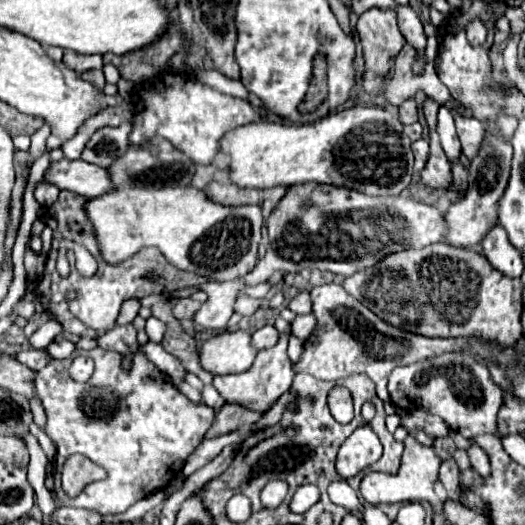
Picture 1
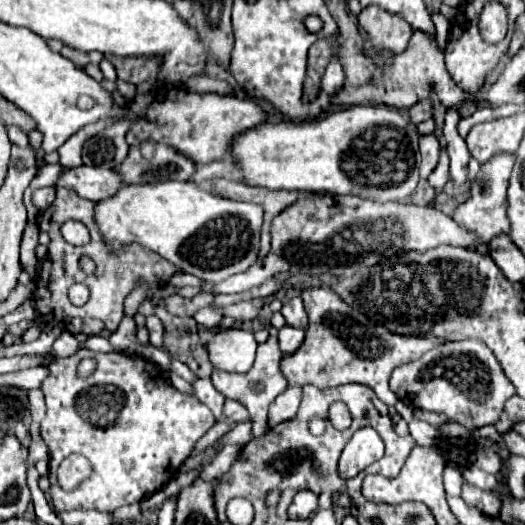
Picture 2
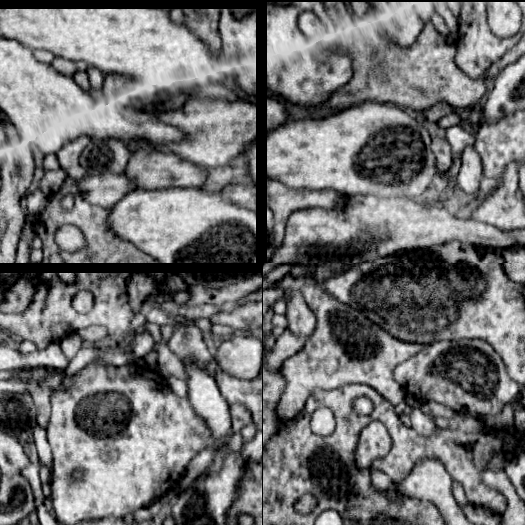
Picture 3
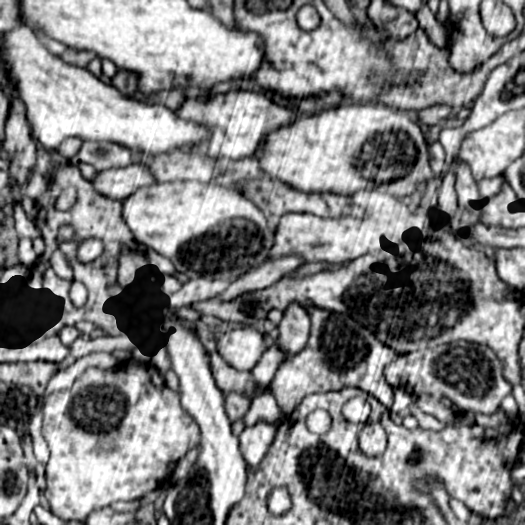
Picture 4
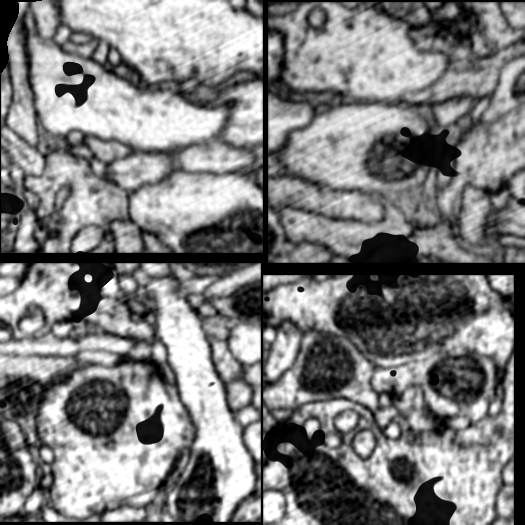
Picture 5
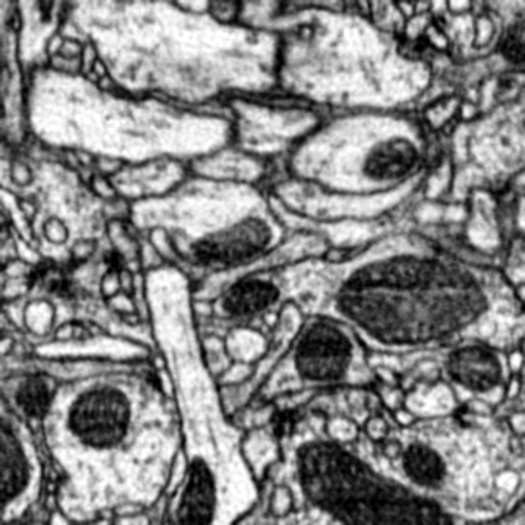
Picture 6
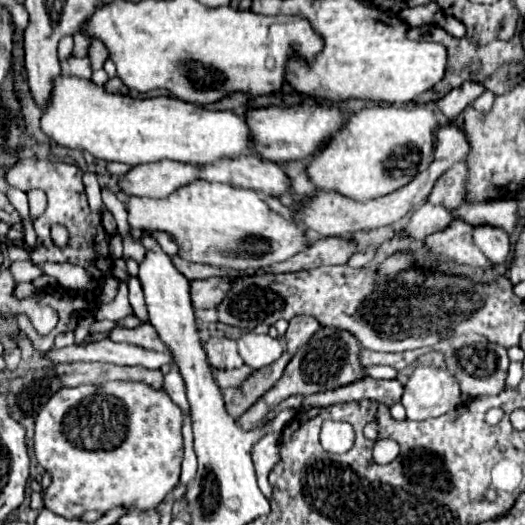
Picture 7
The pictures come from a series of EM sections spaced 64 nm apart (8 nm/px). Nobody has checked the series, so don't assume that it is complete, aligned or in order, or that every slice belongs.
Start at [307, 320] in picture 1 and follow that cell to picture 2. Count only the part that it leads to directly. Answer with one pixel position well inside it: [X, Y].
[290, 339]

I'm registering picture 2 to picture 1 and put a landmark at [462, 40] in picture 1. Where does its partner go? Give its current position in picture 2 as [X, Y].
[478, 39]

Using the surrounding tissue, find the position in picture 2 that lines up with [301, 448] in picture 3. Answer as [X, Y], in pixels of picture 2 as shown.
[296, 450]

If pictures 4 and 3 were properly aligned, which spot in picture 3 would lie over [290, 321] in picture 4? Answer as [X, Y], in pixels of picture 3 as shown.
[295, 319]

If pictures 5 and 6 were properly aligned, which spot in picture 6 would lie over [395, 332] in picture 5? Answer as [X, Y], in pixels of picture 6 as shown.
[398, 318]

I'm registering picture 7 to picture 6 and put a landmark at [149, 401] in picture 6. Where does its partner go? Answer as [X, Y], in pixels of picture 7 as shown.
[156, 403]

